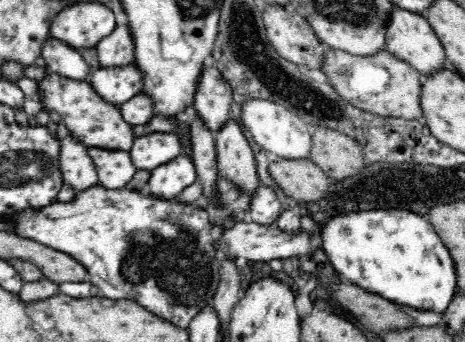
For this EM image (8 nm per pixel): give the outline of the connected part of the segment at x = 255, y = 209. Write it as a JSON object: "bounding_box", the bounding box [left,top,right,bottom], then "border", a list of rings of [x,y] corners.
{"bounding_box":[247,185,283,225],"border":[[[260,185],[249,198],[247,219],[261,225],[272,225],[283,211],[283,206],[272,188]]]}

